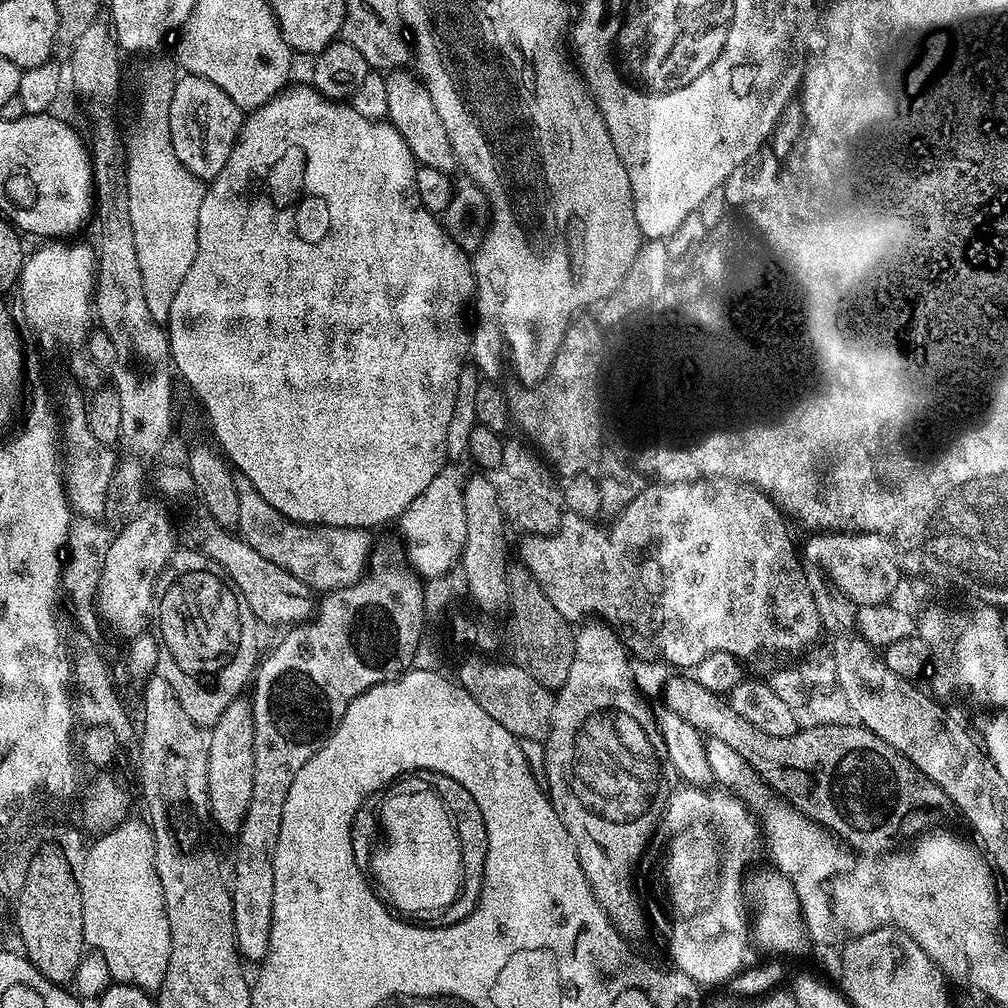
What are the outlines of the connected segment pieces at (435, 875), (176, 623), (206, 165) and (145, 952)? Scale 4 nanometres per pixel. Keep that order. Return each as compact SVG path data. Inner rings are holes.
M396 792L385 798L384 805L379 805L378 815L382 839L370 857L370 876L383 899L400 914L436 912L439 908L450 907L460 892L460 879L464 876L464 852L460 849L460 836L452 825L447 806L432 792Z
M184 546L173 552L168 560L168 567L155 577L154 592L158 599L154 606L164 606L162 610L163 634L158 638L163 648L170 648L178 664L190 672L216 670L236 654L250 654L250 662L258 662L260 640L256 637L258 621L250 610L246 598L232 585L224 575L219 564L209 560L203 551Z
M181 75L172 85L170 98L170 142L178 162L186 166L190 174L200 180L211 182L226 166L226 158L230 158L230 150L236 144L236 135L240 132L242 110L226 94L226 90L218 90L214 82L201 76Z
M127 819L118 824L113 830L99 835L97 840L90 848L81 868L79 865L77 880L79 882L80 897L82 898L82 926L83 938L87 947L93 951L103 954L108 964L110 977L117 983L134 985L149 994L157 993L162 982L165 980L166 967L169 965L169 954L172 949L172 939L170 938L170 926L168 908L165 906L165 896L162 892L161 878L157 874L156 866L156 842L153 840L153 832L151 827L143 820Z

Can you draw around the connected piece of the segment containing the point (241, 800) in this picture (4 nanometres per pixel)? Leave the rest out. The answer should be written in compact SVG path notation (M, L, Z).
M238 698L222 710L222 718L213 724L208 738L208 808L216 828L235 837L250 806L250 793L254 790L254 718L252 701Z

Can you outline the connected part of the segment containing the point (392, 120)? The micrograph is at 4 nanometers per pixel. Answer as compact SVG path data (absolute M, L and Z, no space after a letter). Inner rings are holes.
M392 70L387 73L384 80L384 108L388 111L387 123L402 134L406 146L421 165L428 168L437 168L437 173L448 174L451 168L457 167L452 147L446 138L446 132L430 102L430 94L426 90L424 81L412 70ZM409 71L409 72L408 72Z

